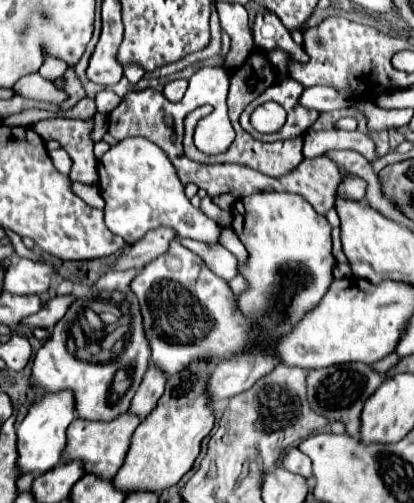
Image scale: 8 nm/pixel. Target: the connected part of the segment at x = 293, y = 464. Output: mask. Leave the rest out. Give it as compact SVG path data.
M297 447L287 451L287 455L283 457L281 465L291 473L297 473L297 475L303 475L305 479L311 479L311 461L307 459L307 455L297 451Z

